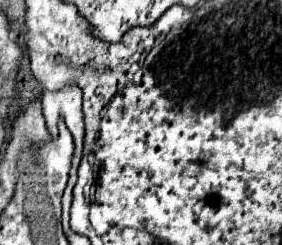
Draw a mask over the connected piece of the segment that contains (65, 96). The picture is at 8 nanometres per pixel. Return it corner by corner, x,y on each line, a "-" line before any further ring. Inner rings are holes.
67,85
59,91
43,89
43,113
49,133
57,135
57,117
65,119
67,129
75,141
75,157
81,159
83,151
83,119
81,119
81,89
77,85

